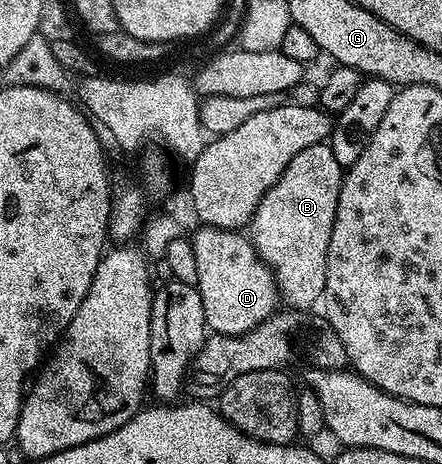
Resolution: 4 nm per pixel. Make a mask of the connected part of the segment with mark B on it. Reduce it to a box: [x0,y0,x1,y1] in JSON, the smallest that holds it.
[248,142,344,309]

